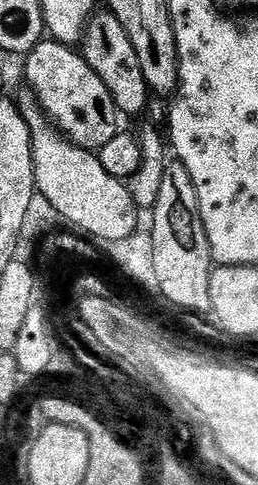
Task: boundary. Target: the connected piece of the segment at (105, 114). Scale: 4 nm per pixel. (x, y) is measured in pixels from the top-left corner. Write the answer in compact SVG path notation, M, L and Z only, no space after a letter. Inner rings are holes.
M42 41L37 44L36 49L24 56L23 63L25 63L25 79L29 82L28 90L41 104L42 111L49 116L53 126L74 145L96 153L103 145L107 145L107 141L111 141L111 137L119 134L120 127L117 126L123 119L115 101L111 101L111 93L107 93L107 85L103 85L103 81L95 77L95 69L91 69L84 55L78 53L72 46L56 41Z

